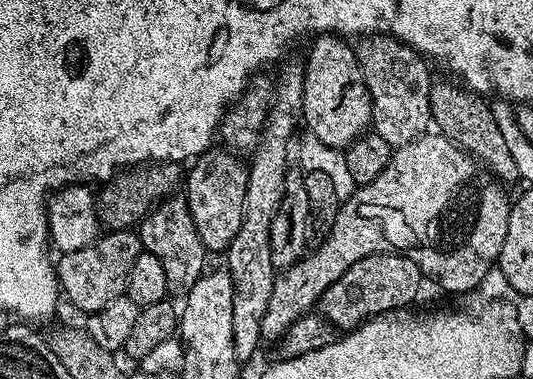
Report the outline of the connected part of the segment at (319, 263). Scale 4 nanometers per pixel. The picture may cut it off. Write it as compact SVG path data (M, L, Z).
M436 131L426 132L411 143L394 148L393 158L383 167L383 175L371 183L354 188L350 197L340 202L337 217L332 221L325 242L317 250L306 252L300 261L280 270L274 279L271 299L261 323L261 335L266 342L280 342L285 332L308 313L314 312L322 295L359 259L373 253L396 251L410 257L441 289L449 293L469 293L489 272L494 272L503 251L503 239L507 239L507 219L510 198L505 198L492 173L469 156L448 137Z

